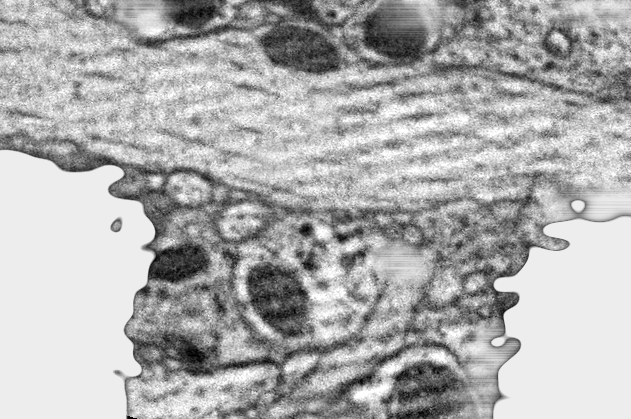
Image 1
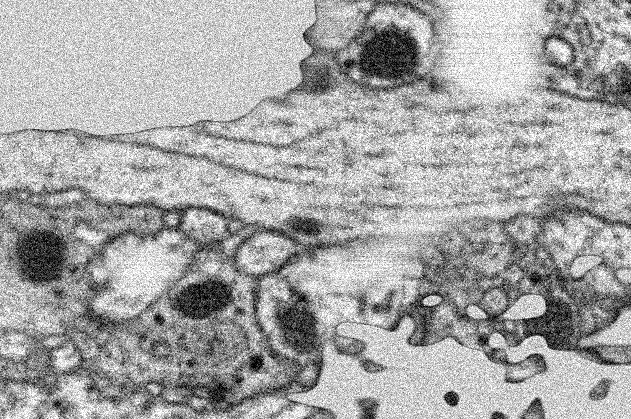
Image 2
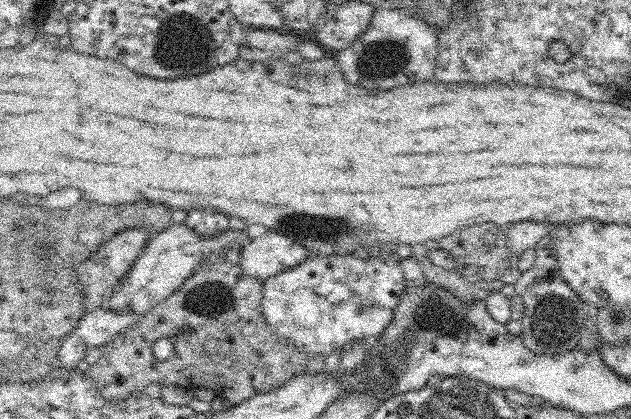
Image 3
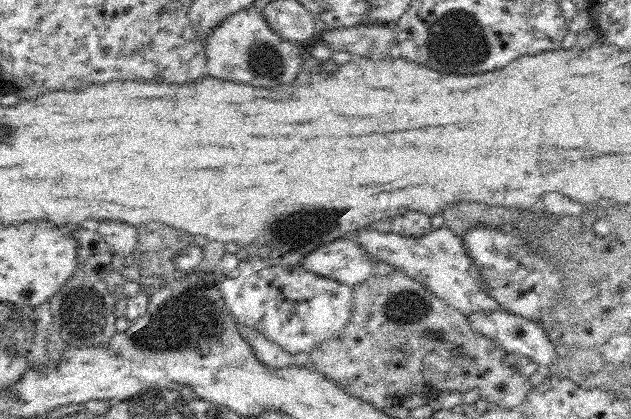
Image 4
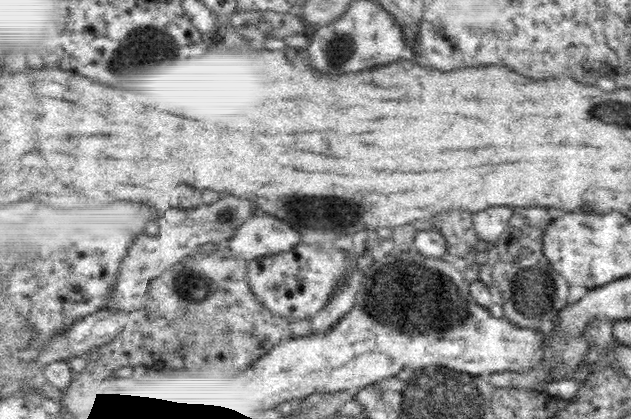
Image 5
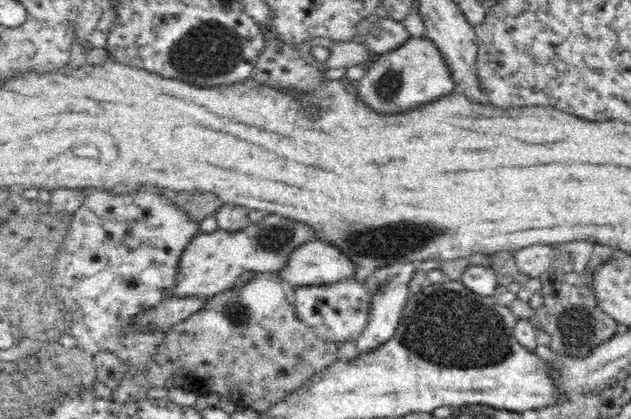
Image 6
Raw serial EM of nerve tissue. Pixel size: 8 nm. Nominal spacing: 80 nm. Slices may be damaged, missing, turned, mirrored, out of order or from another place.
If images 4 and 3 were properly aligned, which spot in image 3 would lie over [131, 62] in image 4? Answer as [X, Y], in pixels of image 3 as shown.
[508, 67]

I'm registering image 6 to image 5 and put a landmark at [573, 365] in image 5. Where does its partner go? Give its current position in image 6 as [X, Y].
[612, 403]

